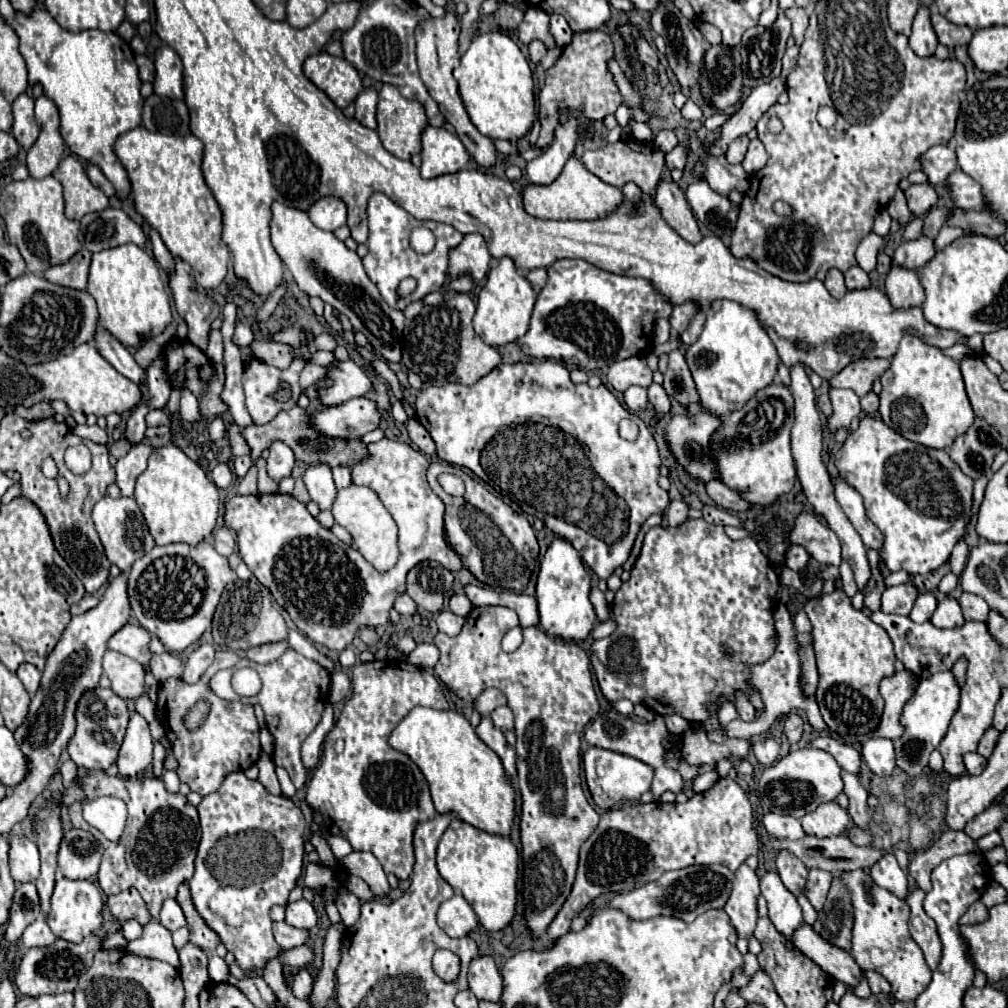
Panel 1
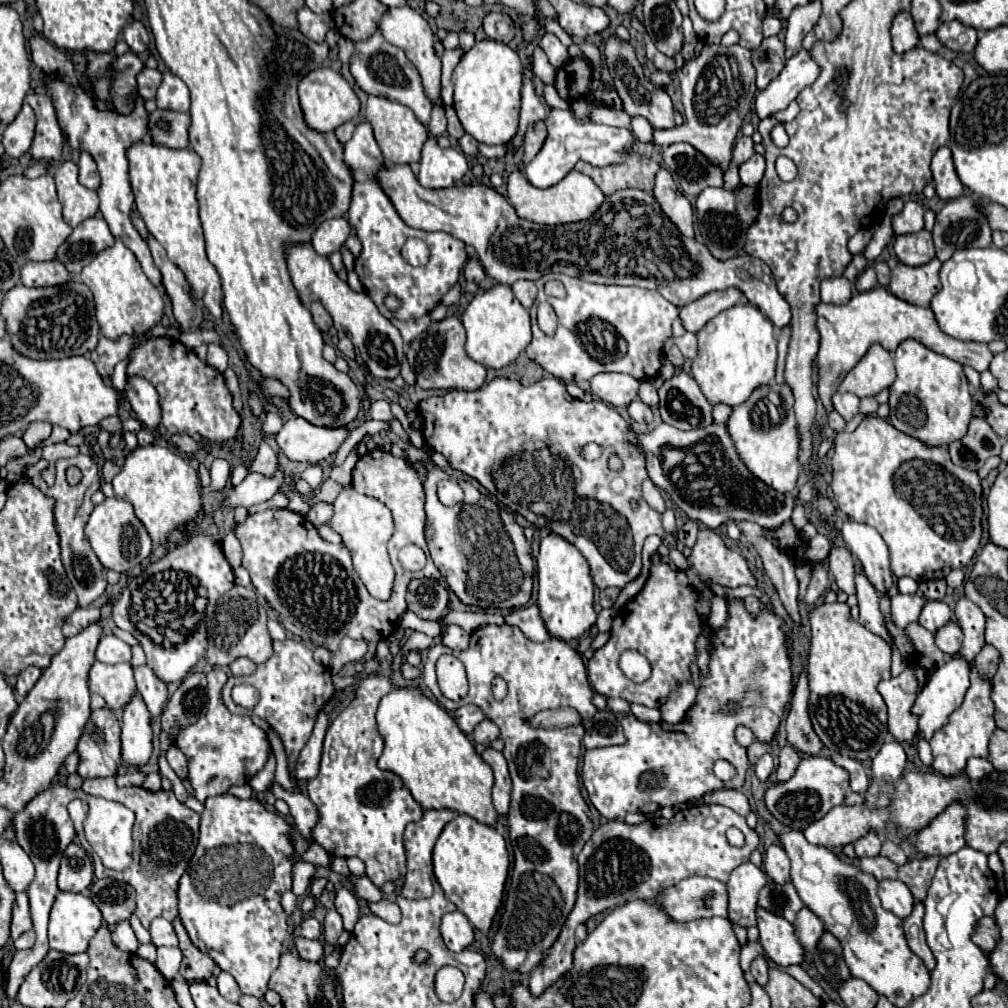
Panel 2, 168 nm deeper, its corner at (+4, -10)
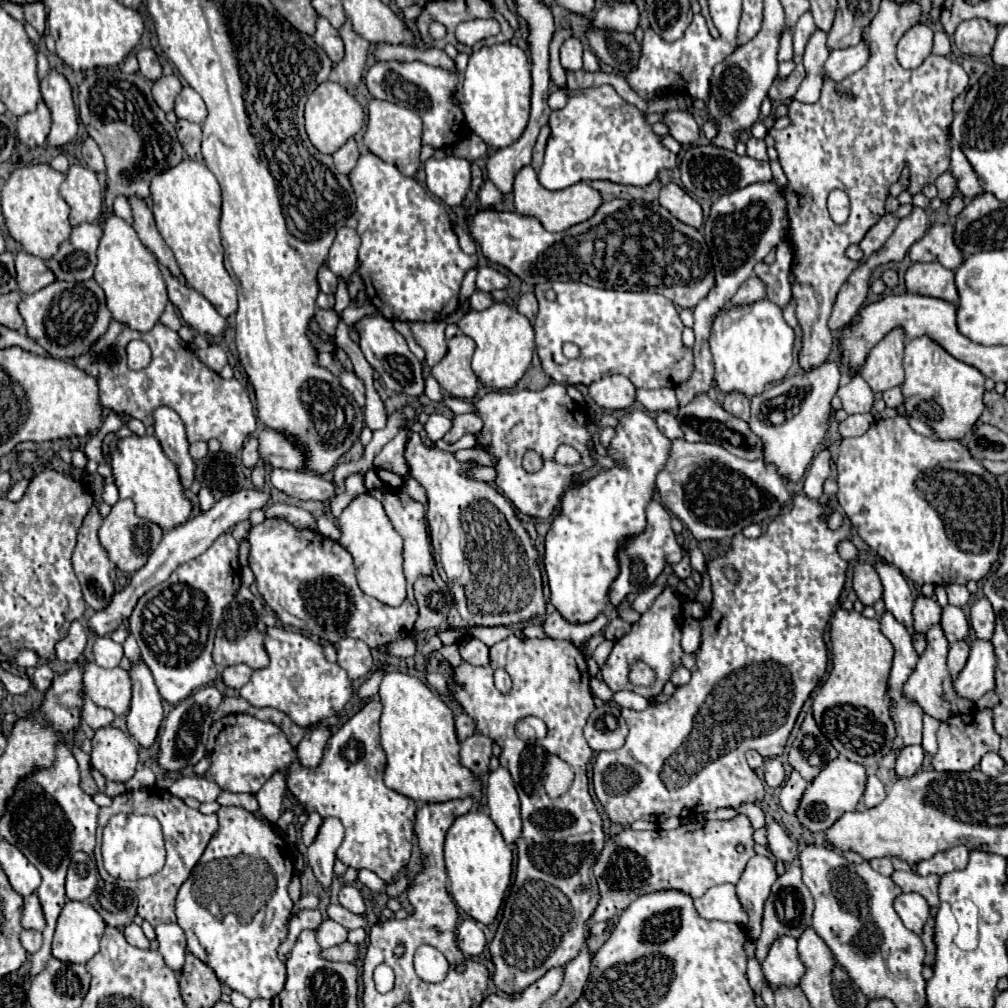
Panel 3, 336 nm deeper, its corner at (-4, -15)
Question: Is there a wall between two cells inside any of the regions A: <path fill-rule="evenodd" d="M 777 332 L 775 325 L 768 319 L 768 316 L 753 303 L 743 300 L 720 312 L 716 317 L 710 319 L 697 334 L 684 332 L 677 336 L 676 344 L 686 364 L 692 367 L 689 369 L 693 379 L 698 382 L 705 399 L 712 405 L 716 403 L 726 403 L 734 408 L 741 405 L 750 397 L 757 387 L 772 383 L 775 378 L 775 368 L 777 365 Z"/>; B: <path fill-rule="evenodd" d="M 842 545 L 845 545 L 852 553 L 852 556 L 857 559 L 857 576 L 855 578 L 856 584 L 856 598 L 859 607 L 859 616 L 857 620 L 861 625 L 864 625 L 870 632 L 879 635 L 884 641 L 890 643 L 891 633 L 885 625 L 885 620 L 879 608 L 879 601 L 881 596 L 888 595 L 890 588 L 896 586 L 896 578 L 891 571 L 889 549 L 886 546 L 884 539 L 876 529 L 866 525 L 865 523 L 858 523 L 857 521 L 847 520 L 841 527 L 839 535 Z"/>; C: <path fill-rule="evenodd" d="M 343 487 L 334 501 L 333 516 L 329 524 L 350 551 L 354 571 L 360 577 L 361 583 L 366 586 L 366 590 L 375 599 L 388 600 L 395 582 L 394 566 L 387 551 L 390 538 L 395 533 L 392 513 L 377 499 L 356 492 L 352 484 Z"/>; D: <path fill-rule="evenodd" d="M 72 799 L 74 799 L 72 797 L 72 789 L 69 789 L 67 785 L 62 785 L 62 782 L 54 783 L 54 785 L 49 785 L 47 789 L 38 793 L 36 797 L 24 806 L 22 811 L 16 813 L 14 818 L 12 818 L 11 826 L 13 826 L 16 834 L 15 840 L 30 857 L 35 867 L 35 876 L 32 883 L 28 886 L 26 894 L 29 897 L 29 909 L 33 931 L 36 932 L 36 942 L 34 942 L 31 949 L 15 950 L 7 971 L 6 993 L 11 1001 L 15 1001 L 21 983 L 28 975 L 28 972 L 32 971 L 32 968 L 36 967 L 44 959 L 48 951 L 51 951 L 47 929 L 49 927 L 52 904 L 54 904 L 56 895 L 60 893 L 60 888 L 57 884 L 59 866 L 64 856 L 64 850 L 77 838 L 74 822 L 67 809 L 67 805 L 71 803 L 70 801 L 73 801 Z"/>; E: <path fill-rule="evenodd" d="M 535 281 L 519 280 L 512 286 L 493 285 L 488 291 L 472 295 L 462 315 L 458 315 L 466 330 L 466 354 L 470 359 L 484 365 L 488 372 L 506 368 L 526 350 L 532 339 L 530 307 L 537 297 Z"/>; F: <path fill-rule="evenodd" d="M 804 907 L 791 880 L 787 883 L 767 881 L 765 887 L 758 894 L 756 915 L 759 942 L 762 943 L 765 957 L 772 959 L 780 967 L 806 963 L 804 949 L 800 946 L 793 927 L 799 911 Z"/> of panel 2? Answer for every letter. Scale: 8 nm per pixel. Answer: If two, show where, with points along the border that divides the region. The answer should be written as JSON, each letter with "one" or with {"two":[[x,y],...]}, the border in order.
{"A":{"two":[[697,334],[697,353],[689,364]]},"B":{"two":[[857,562],[860,564],[863,575],[880,596]]},"C":"one","D":"one","E":{"two":[[511,286],[511,293],[529,309]]},"F":{"two":[[757,908],[762,907],[774,914],[783,916],[792,924]]}}

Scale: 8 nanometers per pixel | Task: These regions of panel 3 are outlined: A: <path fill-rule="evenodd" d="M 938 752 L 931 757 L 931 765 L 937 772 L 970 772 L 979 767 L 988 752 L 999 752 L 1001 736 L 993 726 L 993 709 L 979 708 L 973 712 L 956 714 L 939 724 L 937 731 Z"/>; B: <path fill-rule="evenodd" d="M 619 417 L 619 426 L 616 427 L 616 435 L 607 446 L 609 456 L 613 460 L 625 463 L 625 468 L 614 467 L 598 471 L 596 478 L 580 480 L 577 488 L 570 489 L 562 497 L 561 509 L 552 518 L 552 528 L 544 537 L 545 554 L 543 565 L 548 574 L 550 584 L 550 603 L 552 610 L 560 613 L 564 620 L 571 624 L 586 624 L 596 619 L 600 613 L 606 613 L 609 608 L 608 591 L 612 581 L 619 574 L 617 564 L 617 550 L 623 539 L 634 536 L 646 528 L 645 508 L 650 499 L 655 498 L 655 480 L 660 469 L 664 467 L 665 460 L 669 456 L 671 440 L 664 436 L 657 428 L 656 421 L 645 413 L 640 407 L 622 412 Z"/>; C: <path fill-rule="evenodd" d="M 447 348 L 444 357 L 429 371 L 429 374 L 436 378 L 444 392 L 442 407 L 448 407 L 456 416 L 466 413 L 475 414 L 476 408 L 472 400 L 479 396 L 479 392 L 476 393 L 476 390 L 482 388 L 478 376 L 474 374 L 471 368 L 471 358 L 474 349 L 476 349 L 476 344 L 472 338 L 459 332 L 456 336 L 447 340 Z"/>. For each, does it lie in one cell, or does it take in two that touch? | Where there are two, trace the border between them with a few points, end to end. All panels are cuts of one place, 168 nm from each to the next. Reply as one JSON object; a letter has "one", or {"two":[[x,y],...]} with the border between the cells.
{"A":"one","B":"one","C":{"two":[[444,393],[458,397],[471,401]]}}

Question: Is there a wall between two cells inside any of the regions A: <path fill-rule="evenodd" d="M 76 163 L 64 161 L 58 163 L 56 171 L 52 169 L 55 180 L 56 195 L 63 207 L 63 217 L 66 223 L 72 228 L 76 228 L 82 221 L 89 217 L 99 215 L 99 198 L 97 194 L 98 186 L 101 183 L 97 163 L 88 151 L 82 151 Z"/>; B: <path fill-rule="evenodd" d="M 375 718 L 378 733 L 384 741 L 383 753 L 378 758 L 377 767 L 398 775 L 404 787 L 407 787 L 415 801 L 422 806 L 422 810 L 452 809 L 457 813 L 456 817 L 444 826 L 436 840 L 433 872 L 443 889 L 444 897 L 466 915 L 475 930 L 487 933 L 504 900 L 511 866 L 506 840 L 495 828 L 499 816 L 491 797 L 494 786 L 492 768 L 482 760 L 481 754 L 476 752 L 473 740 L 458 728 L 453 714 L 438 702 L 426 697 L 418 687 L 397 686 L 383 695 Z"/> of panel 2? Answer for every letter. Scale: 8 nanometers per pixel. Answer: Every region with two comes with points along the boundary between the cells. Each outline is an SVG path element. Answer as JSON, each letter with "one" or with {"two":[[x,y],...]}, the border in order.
{"A":{"two":[[77,163],[78,179],[85,186],[96,190]]},"B":{"two":[[457,814],[467,814],[485,824],[495,826]]}}

